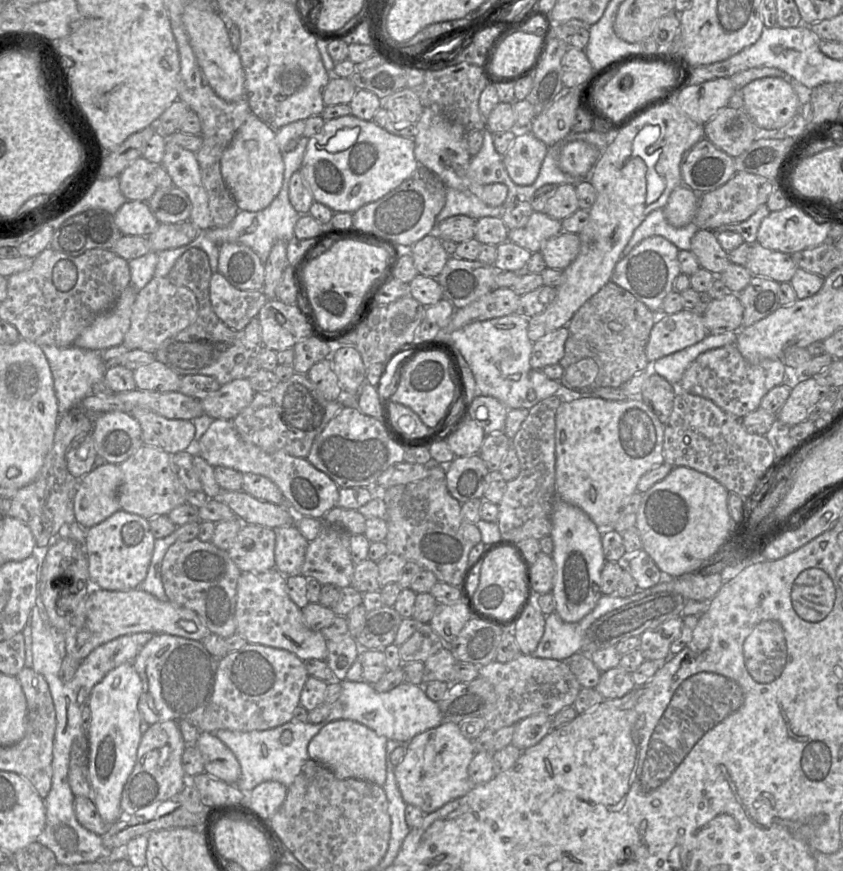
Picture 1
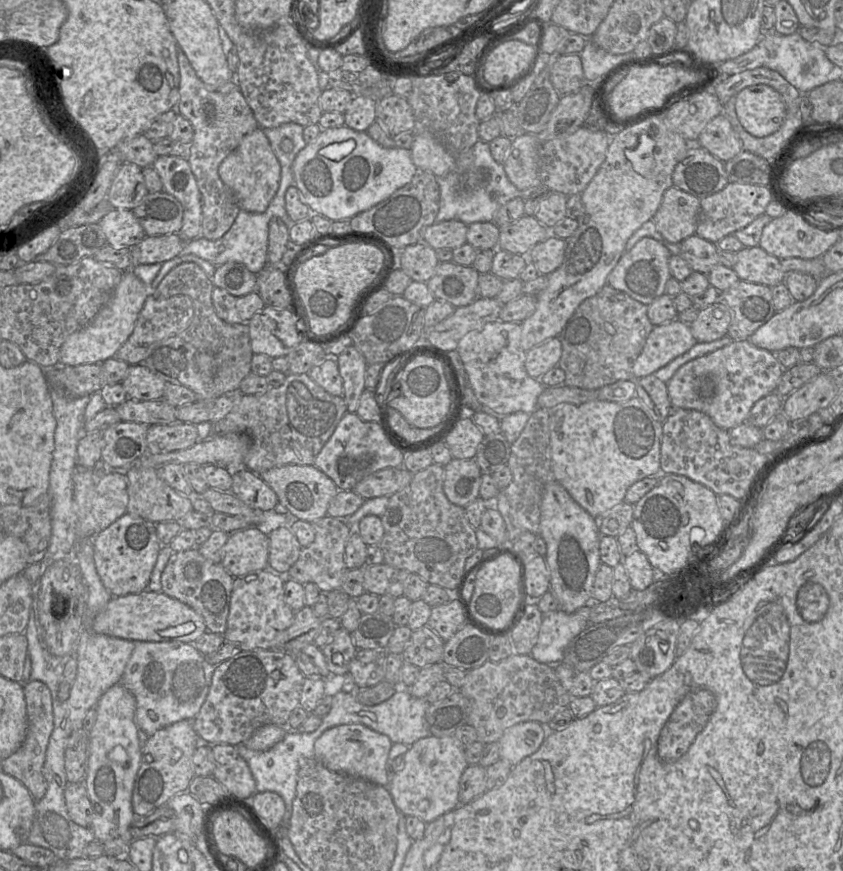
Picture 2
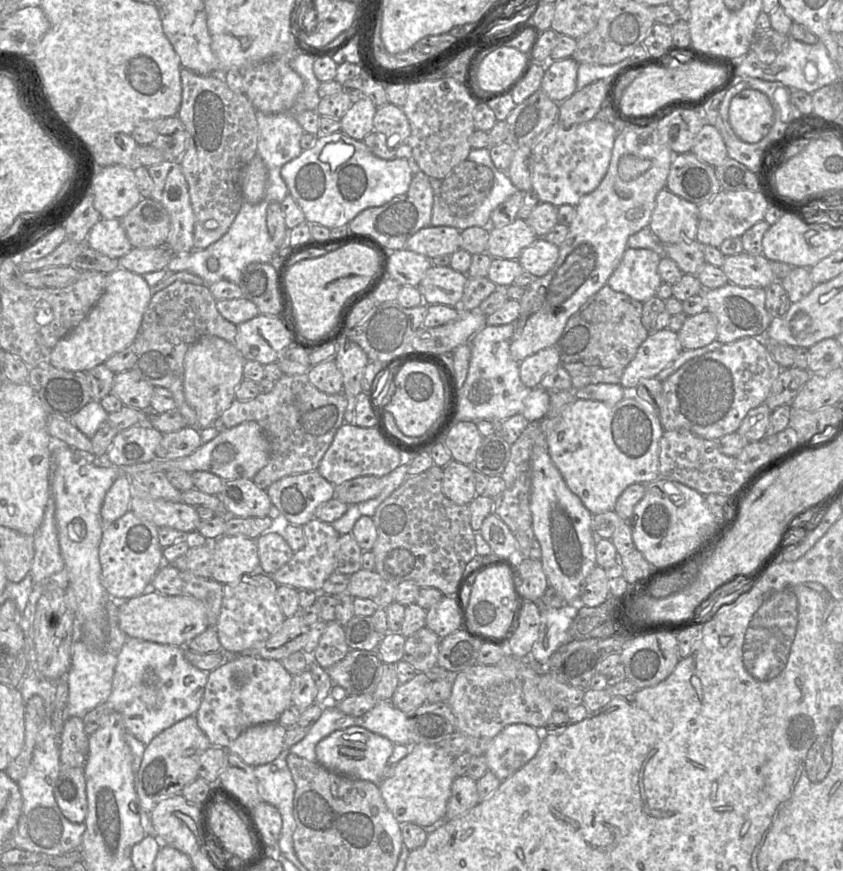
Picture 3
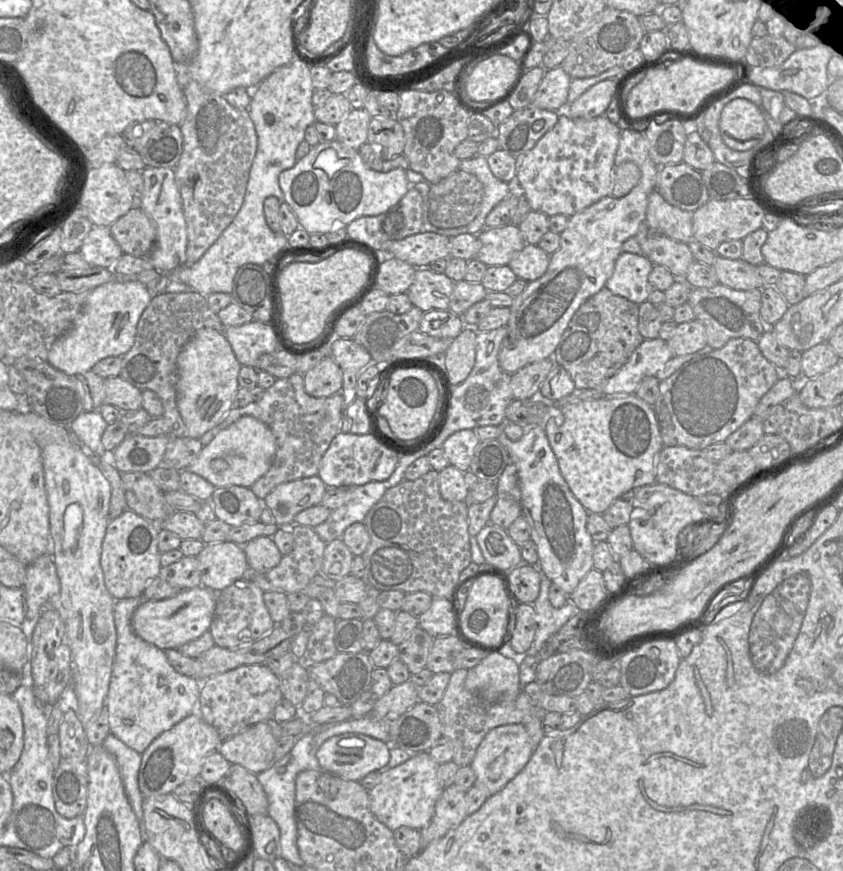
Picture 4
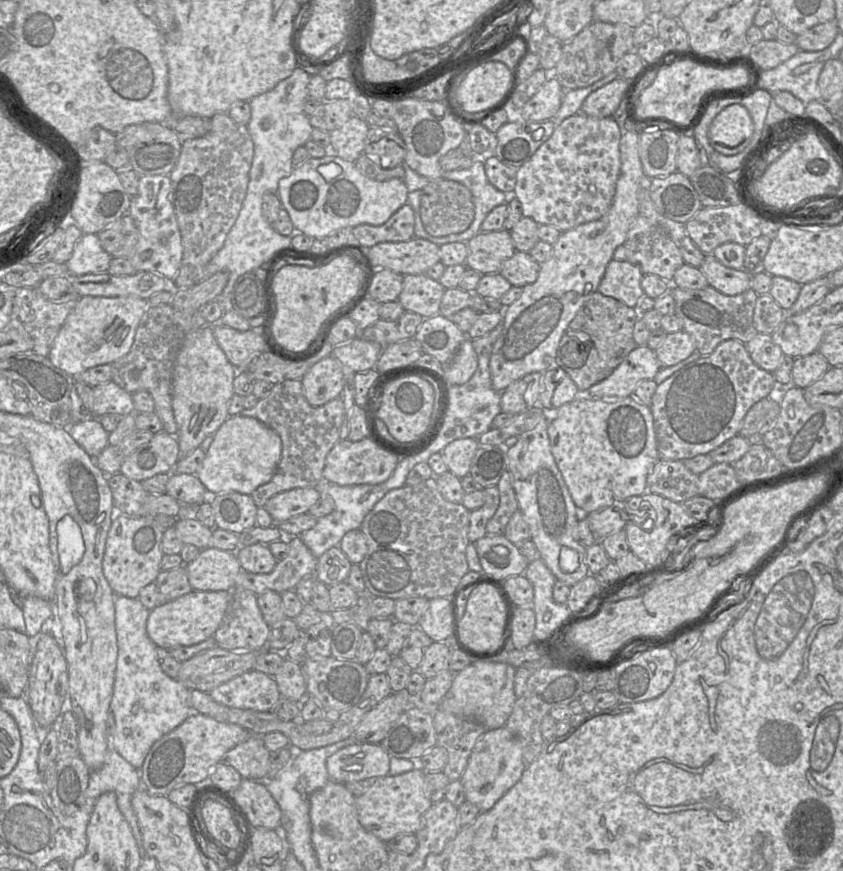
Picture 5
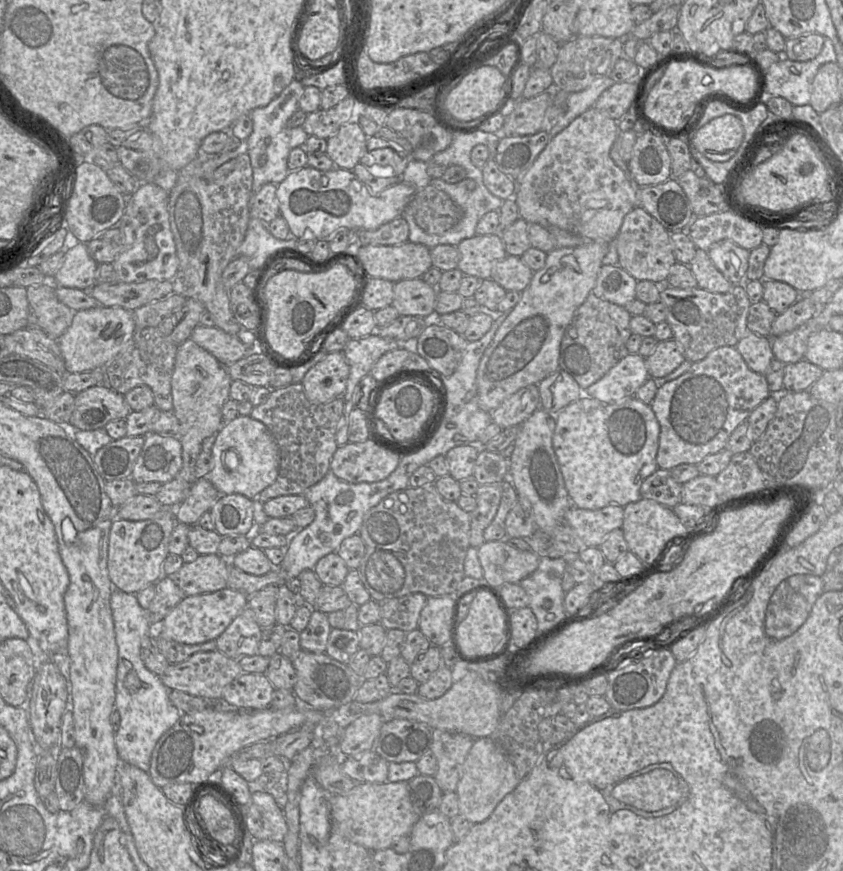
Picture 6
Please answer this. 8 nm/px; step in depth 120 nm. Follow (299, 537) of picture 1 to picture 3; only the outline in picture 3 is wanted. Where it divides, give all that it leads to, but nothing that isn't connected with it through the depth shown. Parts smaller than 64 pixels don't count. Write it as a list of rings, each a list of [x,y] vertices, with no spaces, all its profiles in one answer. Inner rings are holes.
[[[278,533],[261,534],[256,539],[259,569],[271,575],[286,564],[294,552],[286,540]]]

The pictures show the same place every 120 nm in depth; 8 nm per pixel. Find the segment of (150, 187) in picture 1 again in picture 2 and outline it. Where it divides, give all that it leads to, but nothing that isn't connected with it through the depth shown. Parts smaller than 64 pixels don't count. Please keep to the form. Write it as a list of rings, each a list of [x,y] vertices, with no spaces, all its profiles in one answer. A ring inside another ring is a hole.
[[[123,162],[112,180],[106,199],[112,208],[132,210],[148,193],[142,168]]]

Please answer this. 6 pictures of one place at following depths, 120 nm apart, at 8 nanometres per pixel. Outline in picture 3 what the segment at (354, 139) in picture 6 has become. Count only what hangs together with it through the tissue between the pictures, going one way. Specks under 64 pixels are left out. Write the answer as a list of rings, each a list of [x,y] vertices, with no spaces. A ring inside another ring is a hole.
[[[360,97],[351,104],[340,119],[341,132],[355,140],[362,141],[373,130],[376,110],[377,108],[368,97]]]

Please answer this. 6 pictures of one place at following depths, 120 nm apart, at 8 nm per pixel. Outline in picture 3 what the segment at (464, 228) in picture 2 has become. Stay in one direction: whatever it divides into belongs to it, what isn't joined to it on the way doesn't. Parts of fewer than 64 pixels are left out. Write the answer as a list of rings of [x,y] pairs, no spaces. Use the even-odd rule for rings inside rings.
[[[429,226],[418,230],[406,242],[405,249],[428,258],[452,255],[461,249],[461,231],[451,226]]]

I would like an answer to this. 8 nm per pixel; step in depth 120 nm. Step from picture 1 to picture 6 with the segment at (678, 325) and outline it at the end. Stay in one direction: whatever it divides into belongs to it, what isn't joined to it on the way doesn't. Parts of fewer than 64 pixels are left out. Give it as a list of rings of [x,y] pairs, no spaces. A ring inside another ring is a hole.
[[[628,354],[583,393],[602,402],[621,402],[634,397],[649,378],[645,358]]]

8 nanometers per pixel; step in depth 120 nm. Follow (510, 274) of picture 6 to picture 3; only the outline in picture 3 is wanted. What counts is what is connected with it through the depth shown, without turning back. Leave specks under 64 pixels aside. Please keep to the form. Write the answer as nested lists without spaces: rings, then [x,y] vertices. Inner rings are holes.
[[[537,238],[531,245],[523,249],[517,260],[525,271],[535,277],[541,277],[553,267],[558,255],[559,246],[545,238]]]

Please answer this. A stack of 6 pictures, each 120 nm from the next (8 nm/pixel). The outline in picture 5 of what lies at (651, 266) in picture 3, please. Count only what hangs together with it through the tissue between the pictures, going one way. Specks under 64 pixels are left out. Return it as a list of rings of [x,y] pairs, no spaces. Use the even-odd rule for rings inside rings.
[[[612,259],[606,267],[598,292],[635,308],[639,299],[645,295],[641,287],[643,275],[639,267],[627,260]]]

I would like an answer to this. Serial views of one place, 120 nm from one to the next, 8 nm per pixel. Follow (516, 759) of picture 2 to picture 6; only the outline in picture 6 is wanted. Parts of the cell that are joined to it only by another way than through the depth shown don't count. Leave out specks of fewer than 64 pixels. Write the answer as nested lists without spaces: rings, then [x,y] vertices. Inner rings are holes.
[[[491,737],[475,739],[462,765],[455,791],[458,797],[459,814],[472,824],[484,822],[502,799],[514,791],[520,782],[512,762]]]

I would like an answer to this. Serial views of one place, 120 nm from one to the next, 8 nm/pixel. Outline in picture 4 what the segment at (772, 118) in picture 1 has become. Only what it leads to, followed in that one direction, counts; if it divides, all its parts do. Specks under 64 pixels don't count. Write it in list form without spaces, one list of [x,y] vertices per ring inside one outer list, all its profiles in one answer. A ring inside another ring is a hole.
[[[736,98],[722,109],[719,129],[724,143],[736,151],[749,150],[759,143],[766,130],[763,110],[745,98]]]

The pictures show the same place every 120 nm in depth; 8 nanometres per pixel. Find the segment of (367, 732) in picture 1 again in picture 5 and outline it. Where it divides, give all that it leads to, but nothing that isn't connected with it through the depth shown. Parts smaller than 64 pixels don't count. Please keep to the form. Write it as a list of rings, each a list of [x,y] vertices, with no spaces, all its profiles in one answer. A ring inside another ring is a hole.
[[[355,743],[328,757],[330,780],[347,783],[388,775],[390,756],[380,744]]]

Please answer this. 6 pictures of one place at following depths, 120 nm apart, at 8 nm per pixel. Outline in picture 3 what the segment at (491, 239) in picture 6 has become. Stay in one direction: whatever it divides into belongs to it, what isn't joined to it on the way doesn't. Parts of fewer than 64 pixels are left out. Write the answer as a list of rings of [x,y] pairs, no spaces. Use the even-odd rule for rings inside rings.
[[[516,218],[502,227],[489,226],[486,252],[492,258],[515,259],[531,245],[538,236],[526,220]]]

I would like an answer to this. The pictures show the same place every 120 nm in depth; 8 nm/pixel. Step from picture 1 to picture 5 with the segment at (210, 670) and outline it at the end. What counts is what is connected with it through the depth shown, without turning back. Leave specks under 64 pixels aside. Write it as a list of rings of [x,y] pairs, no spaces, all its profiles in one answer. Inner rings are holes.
[[[117,595],[114,607],[118,655],[110,702],[110,711],[115,719],[111,746],[132,766],[141,769],[152,745],[177,728],[192,713],[190,689],[161,669],[157,658],[157,645],[147,634],[150,610],[139,598]]]

